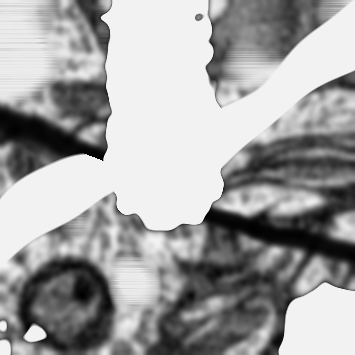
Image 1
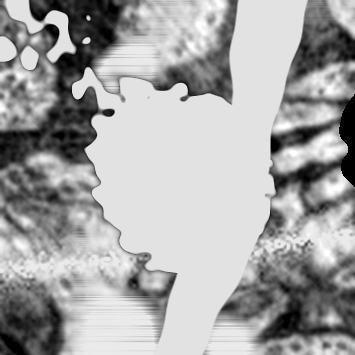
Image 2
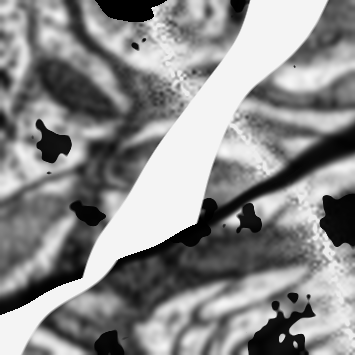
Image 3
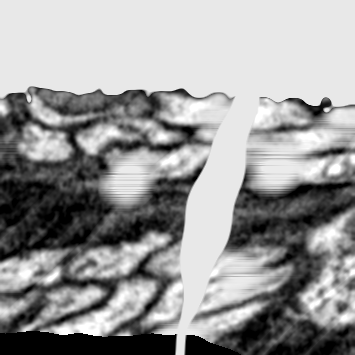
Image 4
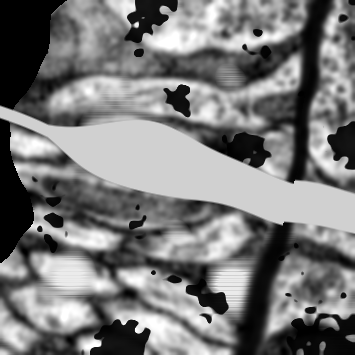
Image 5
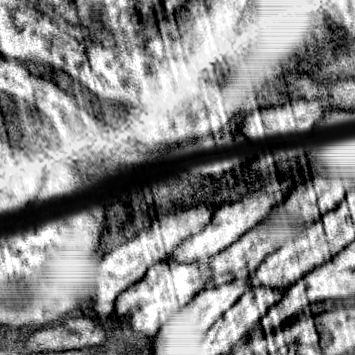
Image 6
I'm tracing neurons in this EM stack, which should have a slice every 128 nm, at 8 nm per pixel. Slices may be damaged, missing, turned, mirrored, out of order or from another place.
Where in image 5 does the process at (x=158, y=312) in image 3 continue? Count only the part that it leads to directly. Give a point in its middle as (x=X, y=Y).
(x=167, y=292)

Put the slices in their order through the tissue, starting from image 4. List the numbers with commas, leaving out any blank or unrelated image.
4, 3, 6, 5, 1, 2

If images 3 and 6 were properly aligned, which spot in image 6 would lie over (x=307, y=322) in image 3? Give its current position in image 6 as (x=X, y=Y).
(x=247, y=282)

